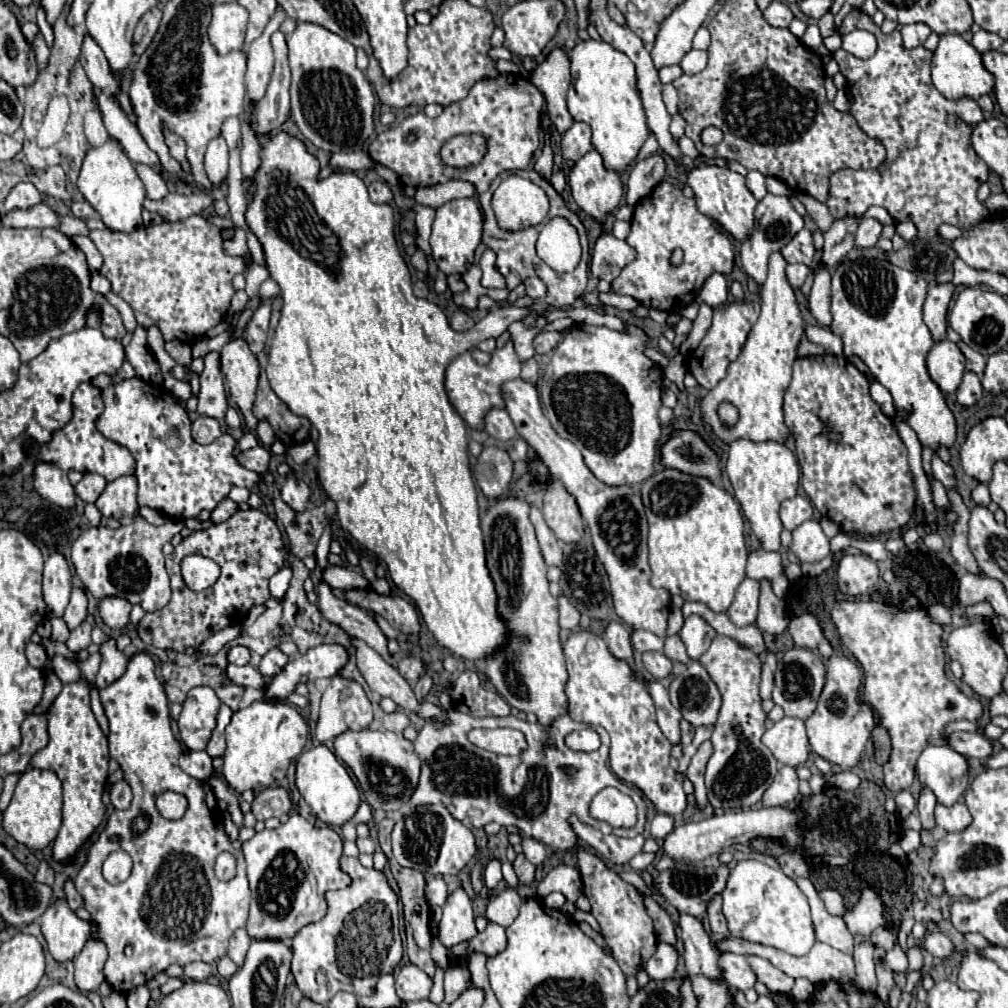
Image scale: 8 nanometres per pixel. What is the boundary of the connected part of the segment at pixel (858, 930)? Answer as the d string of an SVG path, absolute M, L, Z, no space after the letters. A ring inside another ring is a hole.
M861 888L859 902L847 918L843 918L851 934L871 934L875 928L887 924L887 906L871 888Z

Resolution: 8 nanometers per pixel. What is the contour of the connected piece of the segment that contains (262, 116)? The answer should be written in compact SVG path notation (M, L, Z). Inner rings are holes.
M275 32L271 36L271 46L275 52L275 70L271 76L271 82L267 86L265 98L257 104L257 122L255 132L257 136L267 136L281 128L281 124L291 114L291 102L289 102L289 62L287 62L287 42L283 32Z

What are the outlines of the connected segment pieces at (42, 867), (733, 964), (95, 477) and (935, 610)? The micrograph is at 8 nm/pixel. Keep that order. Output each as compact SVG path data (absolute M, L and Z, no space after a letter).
M42 861L39 864L34 878L36 882L52 886L54 883L54 871L46 861Z
M721 954L719 956L719 966L725 974L725 980L731 984L731 988L737 988L737 990L749 990L755 986L757 982L757 976L753 974L749 962L745 956L739 956L739 954Z
M85 472L83 480L75 486L75 492L83 502L95 502L99 498L99 494L105 490L105 484L107 484L107 480L101 474Z
M931 604L931 606L927 606L927 612L929 612L931 620L937 622L937 624L941 624L941 626L945 626L945 624L951 622L951 618L949 618L949 610L943 608L941 604Z

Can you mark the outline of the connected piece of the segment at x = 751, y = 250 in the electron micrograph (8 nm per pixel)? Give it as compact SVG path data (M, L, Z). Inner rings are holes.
M767 194L755 208L755 226L753 232L749 234L747 240L741 242L741 262L745 272L757 280L757 284L761 286L767 278L767 260L773 252L781 250L785 244L791 242L791 238L803 228L803 218L795 212L795 208L791 206L787 196L775 196L775 194Z

